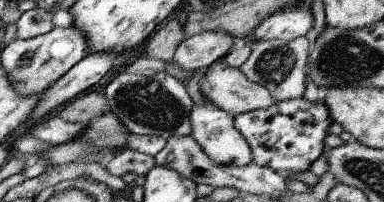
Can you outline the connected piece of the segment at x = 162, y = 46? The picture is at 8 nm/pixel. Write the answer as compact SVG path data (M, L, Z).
M168 19L156 33L152 33L145 43L148 57L170 61L176 47L182 41L182 23L176 19Z

